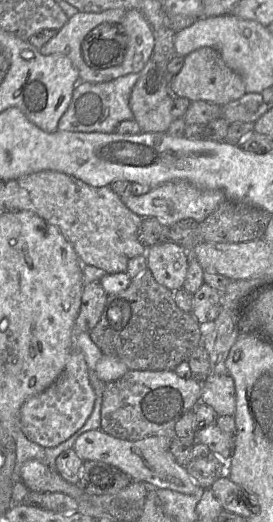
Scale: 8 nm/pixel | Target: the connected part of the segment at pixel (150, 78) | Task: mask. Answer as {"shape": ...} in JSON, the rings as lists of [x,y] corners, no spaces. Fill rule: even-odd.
{"shape":[[[152,53],[132,89],[129,104],[142,132],[167,132],[174,120],[174,99],[167,91],[172,78],[167,68],[170,60]]]}

